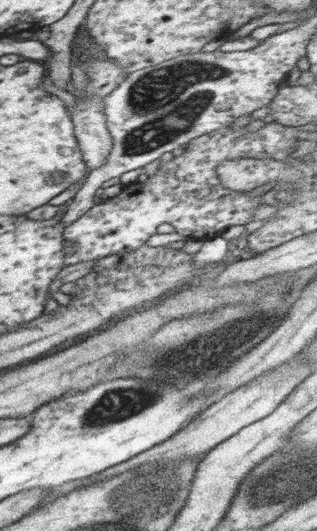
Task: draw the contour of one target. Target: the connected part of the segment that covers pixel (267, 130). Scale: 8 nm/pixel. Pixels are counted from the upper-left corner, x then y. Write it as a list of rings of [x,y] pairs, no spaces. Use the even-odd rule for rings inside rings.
[[[272,121],[254,132],[247,132],[246,127],[232,128],[230,124],[191,140],[183,146],[181,156],[149,172],[152,180],[144,184],[131,184],[130,188],[124,187],[124,192],[93,205],[76,222],[69,224],[63,230],[63,240],[74,242],[74,246],[63,248],[63,264],[97,261],[110,254],[138,249],[156,234],[156,228],[164,222],[176,227],[178,234],[192,239],[212,238],[229,226],[248,224],[252,221],[254,210],[258,205],[266,204],[266,200],[263,195],[249,196],[248,191],[224,188],[216,172],[217,166],[223,160],[265,159],[272,158],[274,153],[293,152],[300,129]]]

